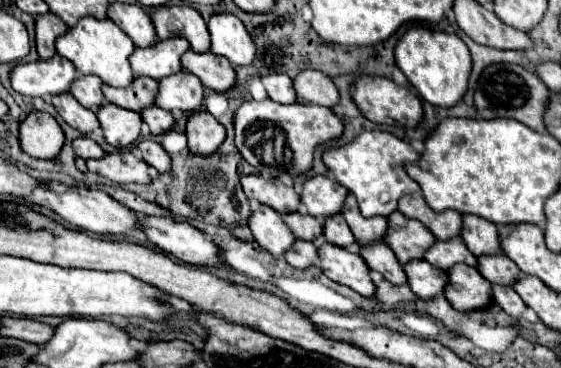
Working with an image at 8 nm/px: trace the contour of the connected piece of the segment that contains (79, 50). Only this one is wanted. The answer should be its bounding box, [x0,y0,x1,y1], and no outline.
[56,17,136,87]

